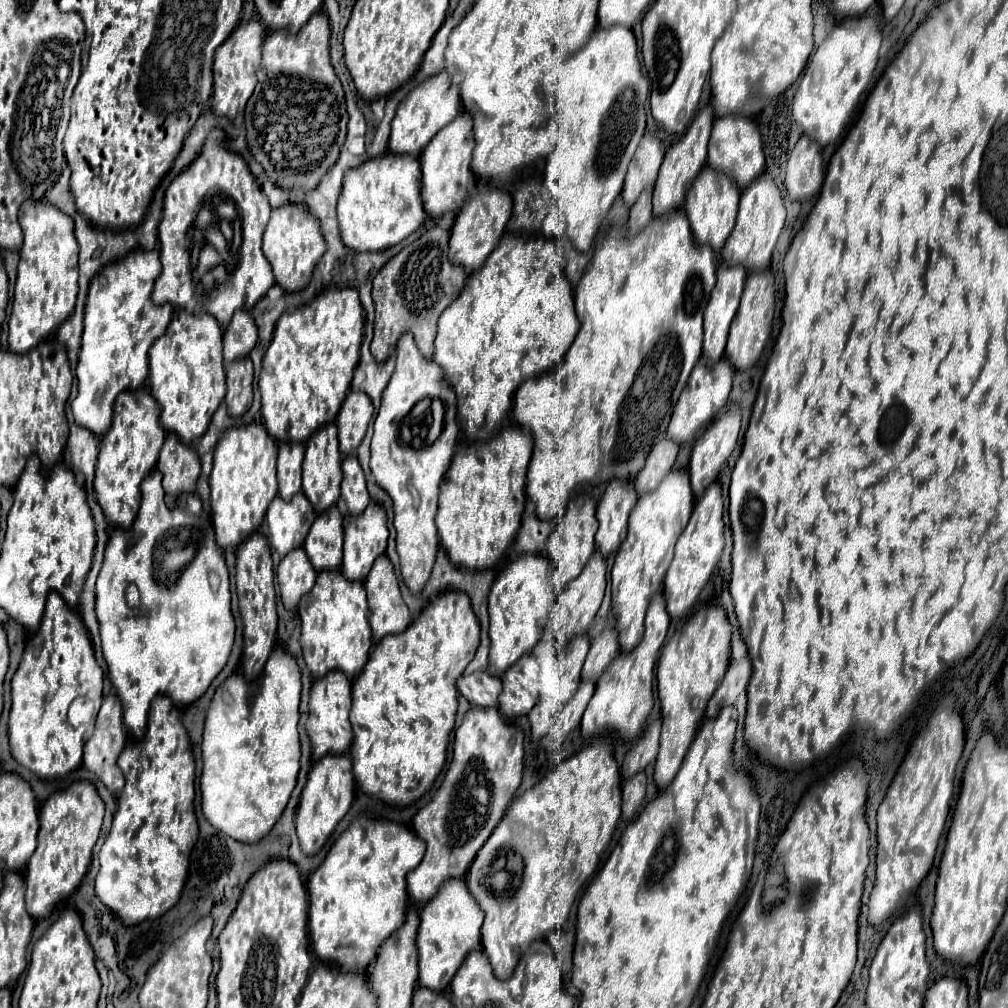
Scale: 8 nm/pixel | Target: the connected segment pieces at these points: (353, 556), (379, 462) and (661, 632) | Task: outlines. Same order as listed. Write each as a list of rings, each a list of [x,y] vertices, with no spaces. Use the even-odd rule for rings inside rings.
[[[372,501],[364,513],[344,527],[342,575],[348,581],[364,581],[374,559],[386,551],[386,509]]]
[[[404,333],[396,343],[396,367],[392,373],[392,379],[382,395],[382,405],[378,409],[376,421],[374,421],[374,435],[370,443],[370,469],[374,473],[376,483],[388,491],[388,495],[394,501],[394,527],[398,533],[398,555],[400,555],[400,567],[402,567],[402,579],[412,589],[412,593],[422,591],[426,585],[436,551],[438,551],[438,533],[434,525],[436,517],[436,501],[438,501],[438,487],[448,471],[448,463],[454,455],[456,443],[458,443],[458,421],[456,421],[456,393],[448,383],[444,383],[444,373],[432,359],[426,359],[416,343],[412,333]],[[424,397],[438,397],[444,403],[446,415],[444,415],[444,431],[434,441],[434,445],[422,447],[422,449],[410,449],[400,447],[400,423],[404,415]]]
[[[656,591],[656,597],[652,597],[652,603],[648,605],[648,611],[646,611],[646,621],[644,621],[646,631],[644,631],[642,641],[630,653],[620,653],[608,665],[608,671],[604,671],[604,675],[600,675],[600,679],[596,681],[596,691],[580,723],[584,737],[590,737],[592,733],[600,733],[606,729],[618,731],[620,737],[624,739],[634,739],[636,735],[642,733],[642,727],[646,725],[646,719],[654,705],[654,697],[652,697],[654,665],[656,665],[660,647],[664,643],[668,625],[670,625],[670,617],[666,613],[664,597],[660,591]]]

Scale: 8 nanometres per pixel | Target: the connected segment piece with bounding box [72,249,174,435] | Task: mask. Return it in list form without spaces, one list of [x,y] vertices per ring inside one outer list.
[[[156,249],[152,251],[130,251],[126,257],[114,261],[114,263],[108,263],[106,267],[100,269],[100,273],[96,275],[96,279],[92,279],[90,283],[90,289],[88,289],[88,297],[86,297],[86,313],[84,313],[84,333],[82,333],[82,349],[80,349],[80,355],[78,355],[78,367],[76,367],[76,377],[78,377],[78,397],[76,401],[72,401],[72,413],[74,413],[74,421],[78,427],[84,427],[88,431],[92,431],[94,435],[104,435],[112,423],[112,403],[116,399],[116,395],[120,391],[126,391],[126,389],[138,389],[144,379],[148,377],[148,349],[150,345],[154,343],[154,339],[158,339],[160,335],[164,335],[168,323],[170,323],[170,317],[172,317],[172,311],[174,307],[172,305],[154,305],[152,299],[150,299],[150,293],[152,293],[152,287],[154,287],[154,281],[156,277],[160,275],[162,271],[162,265],[160,265],[160,255]]]

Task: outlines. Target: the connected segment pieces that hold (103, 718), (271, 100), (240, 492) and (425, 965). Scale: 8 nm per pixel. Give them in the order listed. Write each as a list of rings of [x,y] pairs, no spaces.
[[[108,695],[104,701],[102,701],[102,707],[100,707],[100,713],[96,717],[96,727],[94,727],[94,735],[86,741],[84,745],[84,767],[92,773],[96,773],[96,777],[108,787],[108,791],[112,795],[116,795],[122,787],[124,787],[124,775],[120,771],[120,767],[116,765],[116,759],[120,755],[120,751],[124,749],[126,745],[126,729],[124,729],[124,723],[122,723],[122,707],[120,707],[120,699],[116,695]]]
[[[314,13],[296,35],[280,29],[264,41],[258,85],[246,103],[244,121],[254,159],[278,187],[312,191],[344,145],[348,113],[342,85],[330,65],[328,41],[330,21],[324,13]]]
[[[260,423],[230,427],[216,443],[214,467],[210,473],[210,503],[216,543],[222,549],[238,547],[254,533],[260,527],[270,501],[278,495],[276,453],[276,441]]]
[[[452,879],[452,883],[444,883],[440,887],[436,899],[430,899],[420,913],[420,929],[416,937],[418,953],[420,953],[420,975],[418,985],[444,991],[464,961],[466,953],[472,949],[480,949],[480,927],[484,921],[484,911],[472,899],[468,885],[464,879]]]

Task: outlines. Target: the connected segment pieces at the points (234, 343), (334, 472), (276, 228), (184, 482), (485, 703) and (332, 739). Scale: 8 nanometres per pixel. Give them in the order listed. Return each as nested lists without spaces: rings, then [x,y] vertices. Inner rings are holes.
[[[236,311],[232,323],[224,329],[224,361],[230,363],[252,351],[258,341],[258,329],[250,311]]]
[[[328,423],[312,435],[306,443],[306,453],[304,453],[304,467],[302,467],[302,491],[312,503],[316,513],[324,513],[330,505],[334,505],[340,499],[340,481],[342,481],[342,455],[338,449],[338,439],[336,439],[336,423]]]
[[[298,203],[280,205],[272,209],[270,221],[262,237],[262,251],[272,265],[276,283],[288,293],[300,291],[308,285],[314,265],[320,261],[320,257],[326,251],[324,235],[320,235],[320,223],[316,223],[316,217]]]
[[[168,433],[158,457],[158,471],[164,475],[164,489],[168,491],[168,507],[174,505],[174,499],[188,491],[192,493],[196,487],[196,479],[200,475],[200,459],[194,449],[180,441],[176,433]]]
[[[488,671],[462,675],[456,681],[456,687],[470,701],[472,707],[496,707],[498,695],[502,691],[500,679]]]
[[[332,671],[332,675],[324,675],[324,679],[316,679],[310,689],[310,719],[306,723],[310,741],[312,741],[312,757],[320,759],[326,753],[344,753],[352,741],[352,729],[348,721],[350,713],[350,687],[352,681],[348,675],[340,675],[340,671]]]

